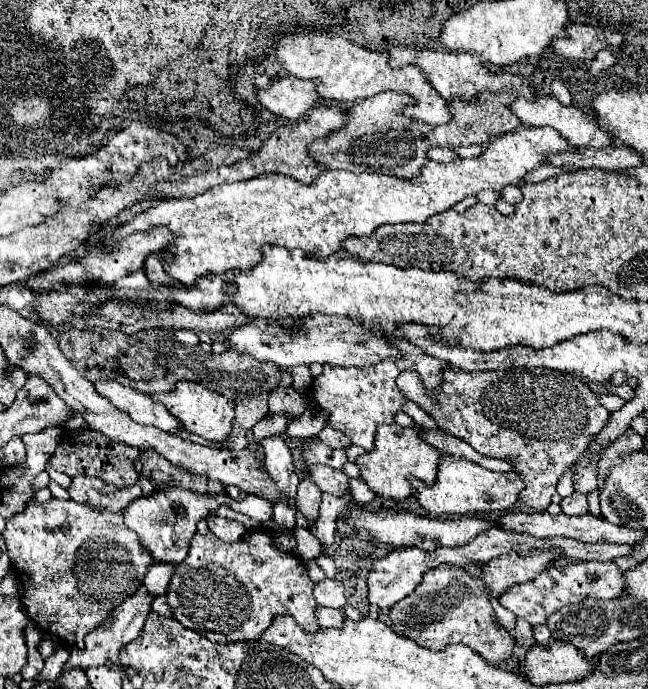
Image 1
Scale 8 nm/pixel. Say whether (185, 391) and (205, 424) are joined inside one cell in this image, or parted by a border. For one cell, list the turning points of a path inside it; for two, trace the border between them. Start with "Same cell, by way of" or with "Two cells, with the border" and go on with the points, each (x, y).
Same cell, by way of (194, 410)

